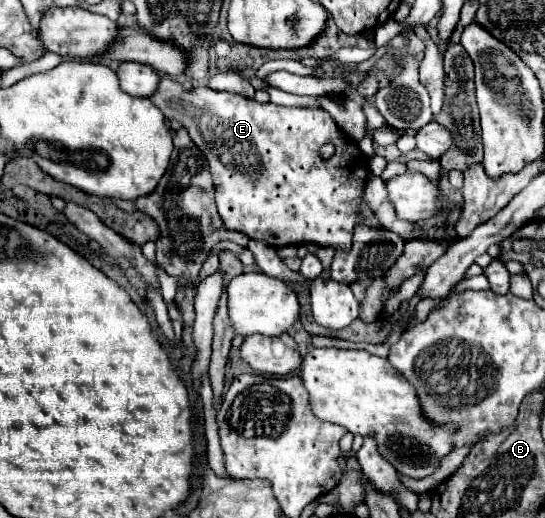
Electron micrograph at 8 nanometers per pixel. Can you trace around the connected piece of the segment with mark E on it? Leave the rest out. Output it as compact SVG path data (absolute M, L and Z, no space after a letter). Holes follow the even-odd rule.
M163 77L155 95L149 99L163 111L167 119L179 121L207 157L215 183L217 209L227 229L241 231L247 237L263 241L271 247L319 243L321 247L349 249L359 211L367 225L381 227L369 207L363 203L363 185L369 173L369 159L363 157L359 147L349 139L345 143L337 129L337 123L325 109L299 109L279 107L273 103L257 103L237 93L213 91L209 87L195 87L187 91L179 81L171 77ZM327 143L335 147L335 155L323 159L319 155L319 149Z

